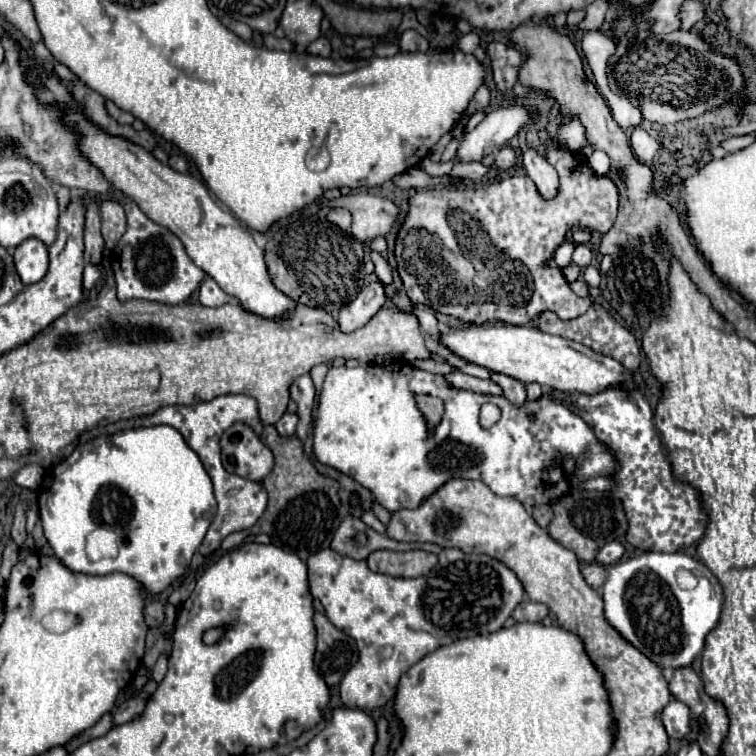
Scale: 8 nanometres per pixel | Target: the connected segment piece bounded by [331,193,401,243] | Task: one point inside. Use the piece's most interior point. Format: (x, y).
(373, 216)

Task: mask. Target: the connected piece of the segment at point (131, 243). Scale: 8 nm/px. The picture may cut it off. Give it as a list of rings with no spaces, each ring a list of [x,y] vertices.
[[[133,201],[125,203],[127,231],[113,249],[113,275],[117,281],[117,299],[127,303],[131,299],[155,301],[165,305],[179,305],[187,301],[201,285],[205,271],[199,269],[187,255],[181,239],[167,227],[151,221]]]

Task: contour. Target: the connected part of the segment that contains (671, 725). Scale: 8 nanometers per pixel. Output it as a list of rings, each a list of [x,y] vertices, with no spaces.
[[[673,699],[663,709],[663,727],[665,727],[667,735],[673,739],[687,737],[693,731],[693,719],[691,719],[691,711],[687,709],[687,705]]]

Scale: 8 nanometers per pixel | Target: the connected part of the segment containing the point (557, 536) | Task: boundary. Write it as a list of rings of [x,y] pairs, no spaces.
[[[581,491],[577,495],[567,495],[563,501],[553,505],[555,517],[549,523],[549,535],[563,547],[575,551],[579,561],[591,563],[599,549],[611,541],[623,541],[629,529],[629,521],[623,509],[623,503],[609,493]]]

